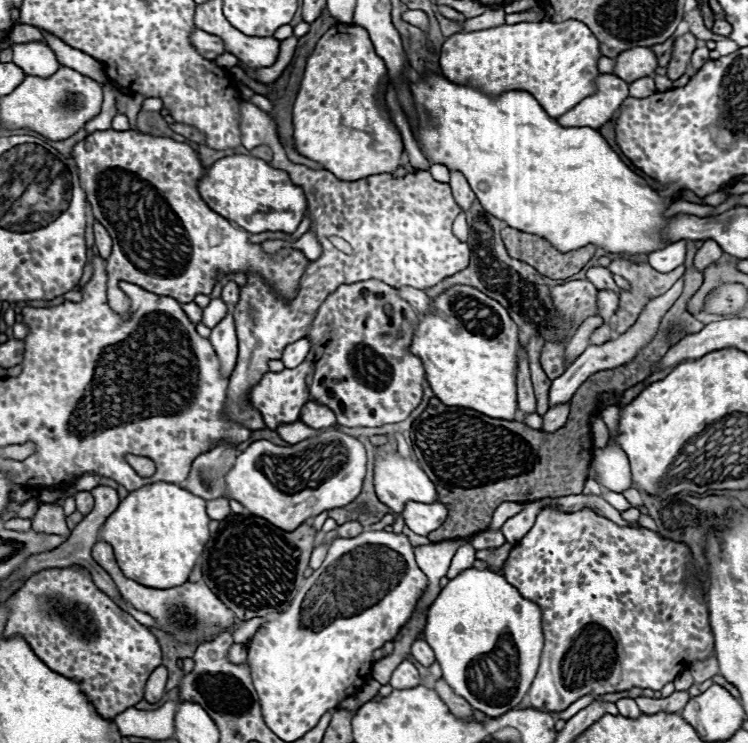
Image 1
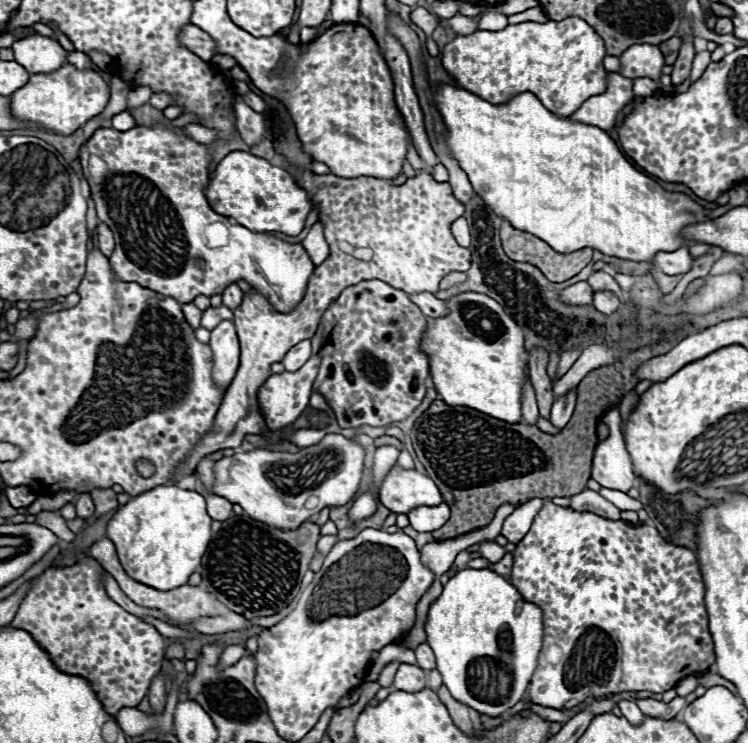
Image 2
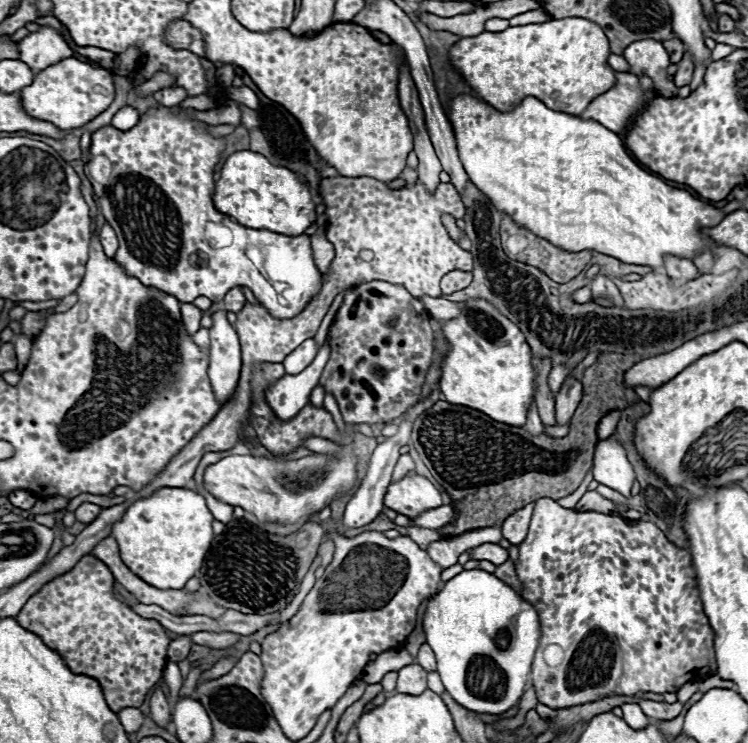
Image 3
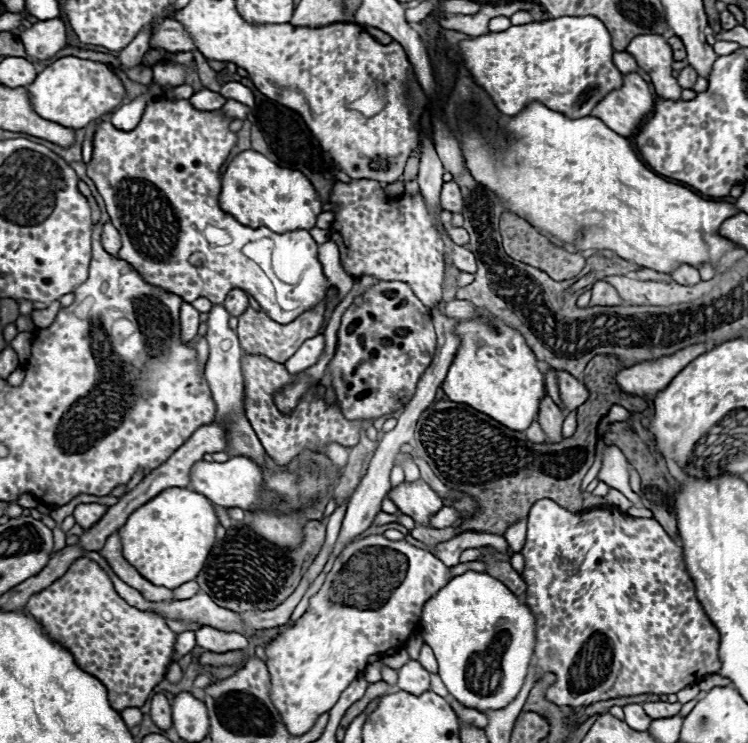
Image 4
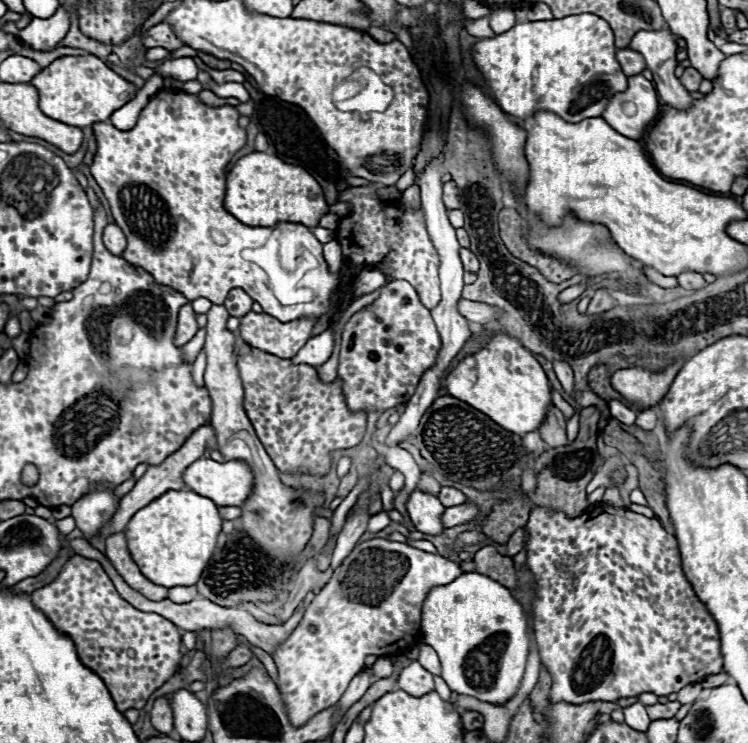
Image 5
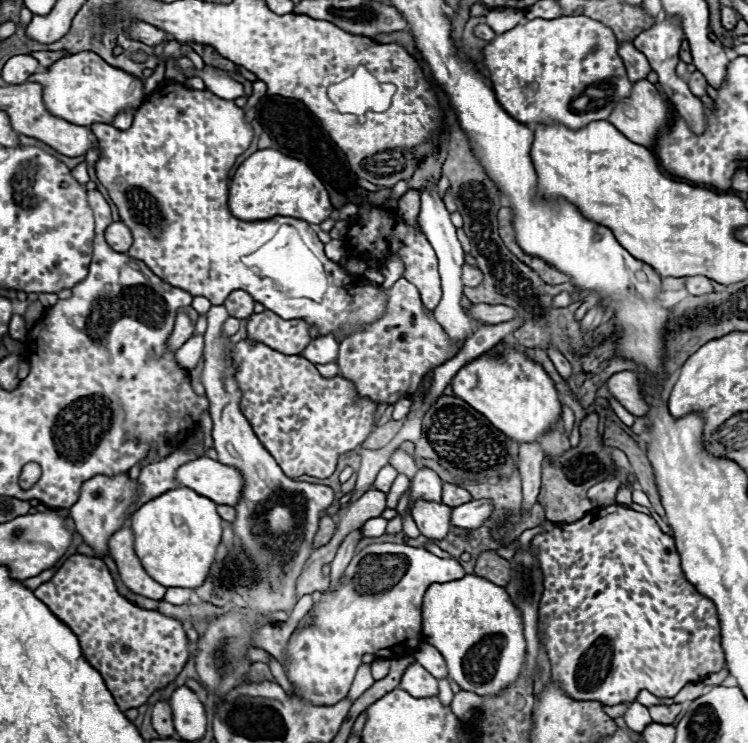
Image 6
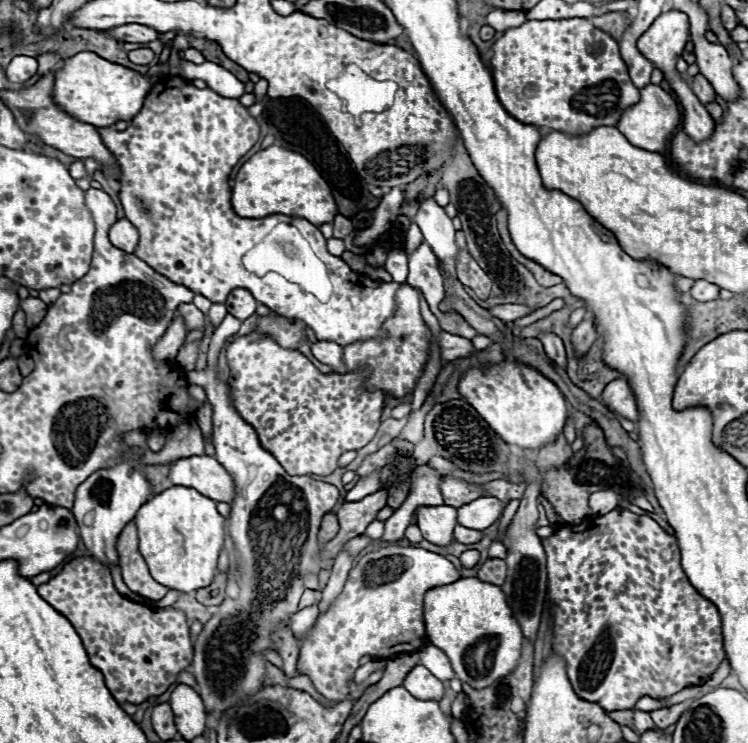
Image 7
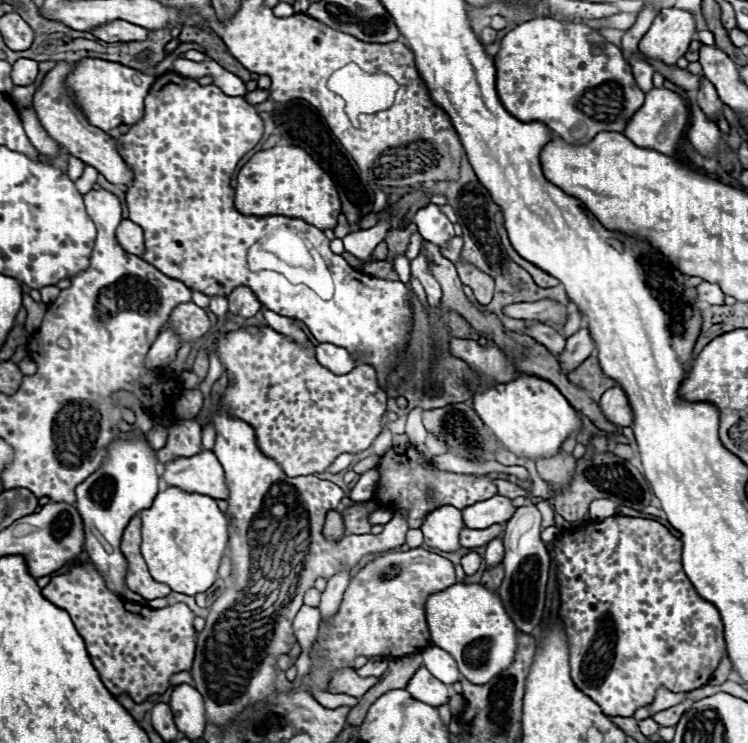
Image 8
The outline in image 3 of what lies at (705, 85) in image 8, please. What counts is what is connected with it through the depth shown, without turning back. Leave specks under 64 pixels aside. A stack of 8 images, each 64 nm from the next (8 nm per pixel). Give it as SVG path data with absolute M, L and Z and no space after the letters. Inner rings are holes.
M684 52L684 58L678 62L678 72L674 74L674 84L676 86L688 86L694 74L694 64L690 60L690 54Z

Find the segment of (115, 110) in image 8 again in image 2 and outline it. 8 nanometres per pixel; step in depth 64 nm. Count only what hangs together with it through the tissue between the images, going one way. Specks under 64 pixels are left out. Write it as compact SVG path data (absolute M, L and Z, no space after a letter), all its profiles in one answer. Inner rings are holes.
M66 62L54 72L32 74L28 84L16 90L10 100L12 114L16 118L42 124L52 132L68 136L106 108L110 100L110 86L98 70L78 70L74 64Z

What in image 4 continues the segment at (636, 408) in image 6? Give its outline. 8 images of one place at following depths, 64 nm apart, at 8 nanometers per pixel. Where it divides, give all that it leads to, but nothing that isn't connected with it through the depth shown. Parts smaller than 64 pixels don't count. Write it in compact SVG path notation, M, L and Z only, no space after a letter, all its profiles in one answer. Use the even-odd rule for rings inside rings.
M710 342L696 344L684 350L678 350L672 356L664 356L656 362L642 362L632 368L624 368L622 372L618 372L616 382L626 394L640 396L644 400L654 400L656 394L662 392L686 364L690 364L696 356L708 352L714 346L716 344L710 344Z

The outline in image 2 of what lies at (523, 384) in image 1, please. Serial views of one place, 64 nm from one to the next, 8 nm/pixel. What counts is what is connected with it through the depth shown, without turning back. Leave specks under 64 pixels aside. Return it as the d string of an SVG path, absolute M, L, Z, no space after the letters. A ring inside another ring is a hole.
M526 382L526 384L524 384L522 420L524 420L528 426L536 426L536 420L538 420L538 406L536 406L536 398L534 398L534 390L532 390L530 382Z

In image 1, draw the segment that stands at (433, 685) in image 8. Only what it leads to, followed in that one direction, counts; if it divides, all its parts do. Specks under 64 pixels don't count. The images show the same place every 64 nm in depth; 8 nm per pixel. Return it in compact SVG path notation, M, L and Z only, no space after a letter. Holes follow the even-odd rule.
M404 660L404 662L394 670L392 680L390 680L392 688L396 688L396 690L414 688L414 686L418 686L418 684L422 684L422 682L424 682L424 680L420 678L416 666L414 666L412 662L408 662L408 660Z

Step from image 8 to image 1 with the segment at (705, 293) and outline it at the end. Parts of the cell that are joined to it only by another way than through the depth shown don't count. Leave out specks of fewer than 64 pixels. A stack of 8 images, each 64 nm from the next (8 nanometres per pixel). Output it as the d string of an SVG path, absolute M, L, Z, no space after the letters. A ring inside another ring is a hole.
M686 240L674 242L662 250L654 250L648 254L648 262L658 272L672 272L678 266L684 266L686 260Z

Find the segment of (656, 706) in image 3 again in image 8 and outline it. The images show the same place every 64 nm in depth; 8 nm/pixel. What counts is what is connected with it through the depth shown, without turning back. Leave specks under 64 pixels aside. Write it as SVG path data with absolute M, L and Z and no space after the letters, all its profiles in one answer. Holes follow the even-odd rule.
M676 704L676 706L668 708L668 710L662 710L662 712L654 714L652 718L654 718L660 726L676 726L678 720L680 720L680 716L684 714L684 710L686 710L684 704Z

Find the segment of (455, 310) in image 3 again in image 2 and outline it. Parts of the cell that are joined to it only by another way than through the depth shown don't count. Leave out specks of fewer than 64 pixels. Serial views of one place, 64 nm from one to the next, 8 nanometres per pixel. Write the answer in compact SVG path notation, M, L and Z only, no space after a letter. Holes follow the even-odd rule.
M430 292L412 294L410 298L412 298L414 304L420 306L420 310L422 310L428 318L442 318L442 316L446 316L446 314L450 312L448 306L446 306L446 302L444 302L444 300L438 300L438 298L436 298L434 294L430 294Z

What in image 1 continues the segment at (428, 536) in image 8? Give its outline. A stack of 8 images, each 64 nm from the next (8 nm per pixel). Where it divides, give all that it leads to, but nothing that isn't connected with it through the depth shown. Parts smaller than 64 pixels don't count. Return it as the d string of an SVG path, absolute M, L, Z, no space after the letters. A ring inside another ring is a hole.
M384 446L376 448L376 460L374 460L374 486L376 486L376 494L378 494L380 502L384 502L394 514L400 514L402 508L406 506L406 502L410 502L410 500L418 500L422 504L438 502L438 494L436 494L432 480L422 472L422 468L412 458L402 460L398 452L384 454L382 450L384 450Z

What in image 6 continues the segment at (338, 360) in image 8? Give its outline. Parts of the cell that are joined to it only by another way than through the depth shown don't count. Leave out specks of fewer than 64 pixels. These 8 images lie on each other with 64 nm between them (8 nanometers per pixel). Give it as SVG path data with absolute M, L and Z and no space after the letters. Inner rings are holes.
M318 336L316 340L312 340L304 352L304 358L308 358L314 364L330 364L336 362L338 358L338 342L332 336Z

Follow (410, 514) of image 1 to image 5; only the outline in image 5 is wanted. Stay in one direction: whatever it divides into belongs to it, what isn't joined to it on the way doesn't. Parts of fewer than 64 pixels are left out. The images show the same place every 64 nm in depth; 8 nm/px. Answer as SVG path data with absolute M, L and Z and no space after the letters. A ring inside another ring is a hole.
M472 502L460 504L460 506L452 506L452 508L446 508L446 512L442 516L442 524L446 528L468 524L468 522L474 522L480 516L480 512L482 510L476 504L472 504Z

